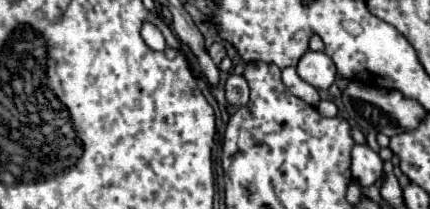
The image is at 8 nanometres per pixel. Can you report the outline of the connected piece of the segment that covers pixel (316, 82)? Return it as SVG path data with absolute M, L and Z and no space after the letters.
M307 51L297 65L297 73L315 89L329 89L335 83L335 63L321 51Z

